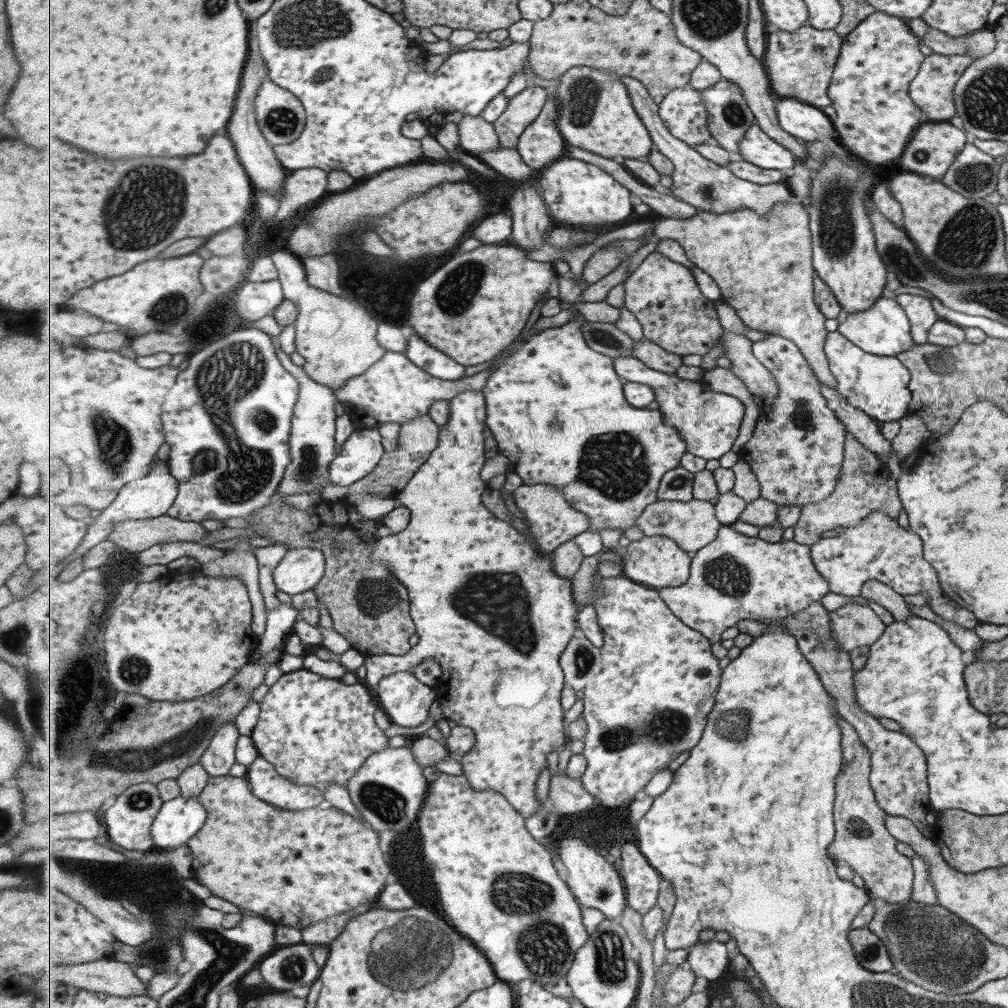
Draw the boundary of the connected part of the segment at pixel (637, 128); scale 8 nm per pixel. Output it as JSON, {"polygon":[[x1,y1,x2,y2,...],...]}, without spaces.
{"polygon":[[579,66,569,70,559,81,559,86,552,93,559,106,559,132,566,139,567,144,589,150,609,159,621,156,623,159,647,160,655,146,650,130,647,130,646,123,642,121,638,110,634,107,628,86,623,82,621,76,607,70]]}

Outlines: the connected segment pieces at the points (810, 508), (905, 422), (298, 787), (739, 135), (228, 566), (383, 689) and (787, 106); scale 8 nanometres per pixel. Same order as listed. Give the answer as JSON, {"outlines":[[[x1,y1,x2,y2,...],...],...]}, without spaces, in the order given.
{"outlines":[[[846,433,845,459,842,461,841,475,830,497,819,502,811,502,802,508,801,519,794,526,794,539,797,543,811,547,820,540,820,534,842,526,857,526,873,511,883,511,889,519,897,521,902,506,895,490,895,481,876,454,867,450,853,434]],[[903,415,897,420,900,424,897,434,890,440,893,450,896,451,898,462,908,455,915,453,918,446,930,436,930,432,920,418]],[[263,755,248,767,248,781,254,793,265,802,285,810,309,810,325,805,322,790,317,786,291,782,279,774]],[[723,79,714,87,702,91,702,97,709,111,708,127,709,133,713,135,714,143,729,152,735,152,741,156,741,146,739,146,739,143,747,135,747,130,753,125,758,124,756,116,747,104,742,88,735,82]],[[256,552,228,554,224,560,202,564,201,571,215,578,236,576,246,583,250,599,254,605,254,632,259,638,267,629,267,609,264,594,261,592,260,563]],[[412,670,382,678,374,695,389,720,399,726,415,729,429,717,439,688,423,684]],[[779,97,777,104,782,127,792,136,807,142,829,140,839,143,833,122,818,107,789,97]]]}

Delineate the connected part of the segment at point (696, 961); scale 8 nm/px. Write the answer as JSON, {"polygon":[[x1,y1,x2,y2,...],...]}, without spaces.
{"polygon":[[712,940,697,943,690,950,688,963,699,977,715,982,728,972,730,961,725,944]]}

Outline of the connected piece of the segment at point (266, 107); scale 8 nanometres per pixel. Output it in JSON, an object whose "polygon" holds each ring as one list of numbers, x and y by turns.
{"polygon":[[268,77,259,87,255,106,263,135,266,136,267,142,273,146,291,144,291,142,297,141,299,136,302,136,308,121,308,114,301,99,297,98,290,90,280,87]]}

